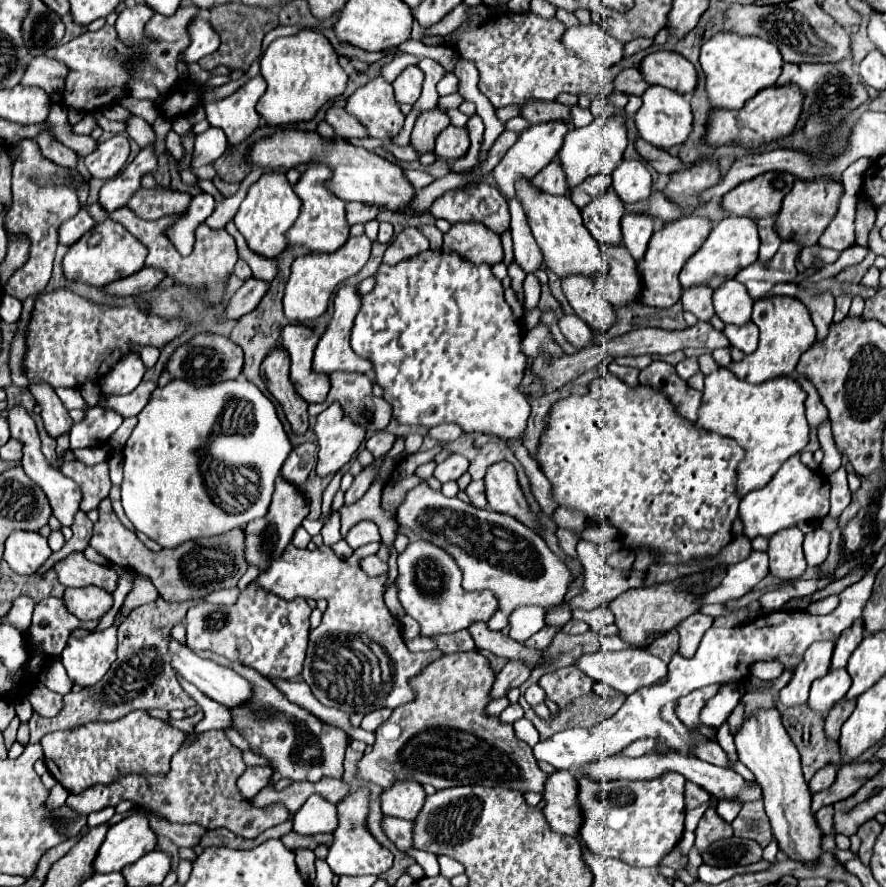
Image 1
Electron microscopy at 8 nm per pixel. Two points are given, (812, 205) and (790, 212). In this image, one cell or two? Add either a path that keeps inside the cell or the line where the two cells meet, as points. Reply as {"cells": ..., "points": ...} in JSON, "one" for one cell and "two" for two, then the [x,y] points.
{"cells":"one","points":[[794,205]]}

